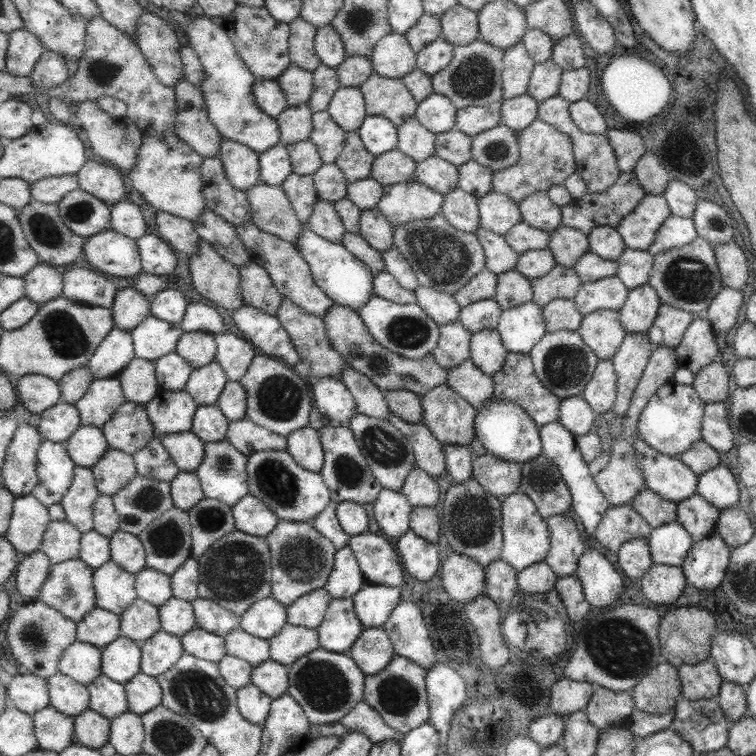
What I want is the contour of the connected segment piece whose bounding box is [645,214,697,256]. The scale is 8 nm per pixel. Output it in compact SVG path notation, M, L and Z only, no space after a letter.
M670 214L657 229L655 238L649 248L646 248L651 256L670 248L677 248L689 244L696 236L696 230L693 221Z

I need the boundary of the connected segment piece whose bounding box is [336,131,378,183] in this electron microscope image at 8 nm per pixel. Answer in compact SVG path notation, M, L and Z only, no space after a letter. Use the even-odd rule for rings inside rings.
M358 131L347 132L346 135L346 147L338 156L336 163L349 183L371 177L374 162L378 156L366 147Z

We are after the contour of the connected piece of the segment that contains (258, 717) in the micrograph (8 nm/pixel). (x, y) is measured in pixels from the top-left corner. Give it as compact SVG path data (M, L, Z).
M253 683L238 689L238 707L242 715L253 724L264 725L274 700Z

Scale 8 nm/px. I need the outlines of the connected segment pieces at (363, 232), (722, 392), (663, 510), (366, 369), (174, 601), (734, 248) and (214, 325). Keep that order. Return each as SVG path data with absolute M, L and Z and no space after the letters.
M377 208L362 211L360 235L380 251L394 247L395 226Z
M711 362L696 372L690 385L700 401L704 403L722 402L729 396L728 374L720 363Z
M641 489L629 503L630 507L651 527L667 524L676 518L676 503Z
M335 303L324 320L330 342L342 354L343 359L349 366L371 378L371 381L375 382L383 392L404 389L425 396L431 390L448 382L449 370L439 365L432 355L423 359L410 360L397 352L391 352L389 348L384 348L375 341L370 330L367 329L366 322L355 309Z
M172 597L164 606L159 607L159 610L162 630L175 636L186 635L198 624L191 601Z
M735 239L716 244L713 250L722 286L741 290L747 280L747 258Z
M189 303L182 326L186 332L213 333L215 336L226 331L221 314L207 304Z

